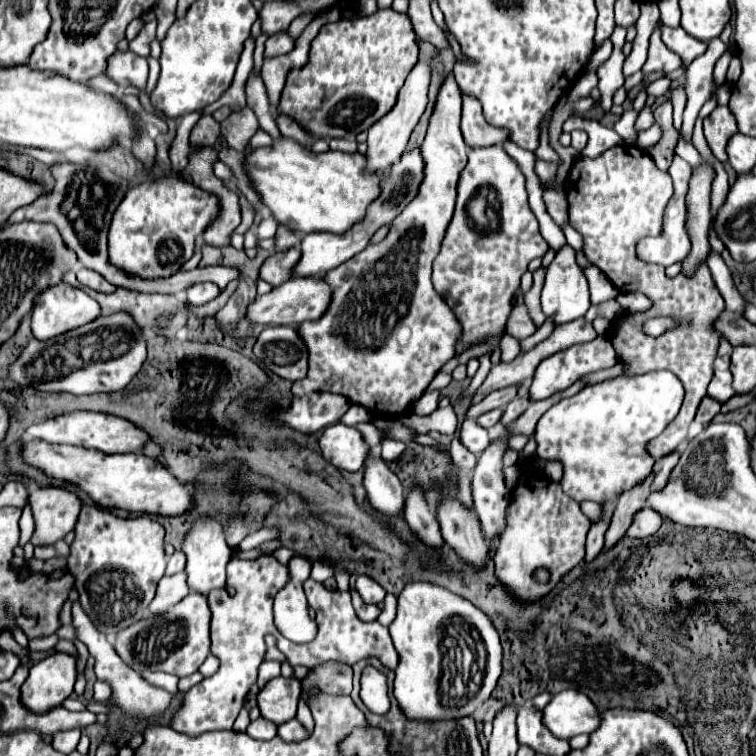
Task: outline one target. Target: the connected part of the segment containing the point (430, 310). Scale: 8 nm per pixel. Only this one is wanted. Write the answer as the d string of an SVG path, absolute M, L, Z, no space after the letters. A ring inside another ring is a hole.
M449 75L439 89L435 113L431 115L427 137L421 145L421 157L425 159L425 173L417 195L403 213L391 223L387 237L377 245L367 245L361 253L339 265L325 275L325 281L333 285L333 301L325 311L325 317L317 321L305 321L297 327L301 339L309 349L309 373L305 379L293 383L293 395L303 397L309 393L337 393L351 403L365 407L371 415L403 417L411 413L413 403L421 399L437 371L455 357L457 337L461 337L461 323L451 313L449 305L437 295L431 285L431 263L441 249L445 229L453 217L457 179L467 165L469 147L463 141L461 129L461 91Z

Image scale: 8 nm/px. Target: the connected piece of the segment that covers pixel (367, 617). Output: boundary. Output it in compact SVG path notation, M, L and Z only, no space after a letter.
M351 591L351 595L353 595L353 607L355 607L355 613L357 613L357 617L359 617L361 621L375 621L375 619L379 617L381 609L379 609L377 605L365 605L365 603L361 601L361 597L359 597L357 591Z

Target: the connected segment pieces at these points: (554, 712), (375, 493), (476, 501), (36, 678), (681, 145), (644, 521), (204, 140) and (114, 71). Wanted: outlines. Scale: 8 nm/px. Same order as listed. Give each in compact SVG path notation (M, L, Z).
M573 689L557 693L551 703L543 709L543 723L559 739L571 739L579 733L593 733L593 729L599 727L599 719L601 711L593 707L593 701L589 701L589 697L585 697L583 693L573 693Z
M371 451L365 457L365 489L371 505L385 513L385 515L397 515L403 509L405 491L397 475L387 467L387 463L381 457L375 457Z
M499 435L481 455L473 473L473 505L485 537L493 541L505 527L505 509L511 499L511 493L503 483L503 453L505 435Z
M53 653L31 667L21 687L21 703L33 713L61 707L73 693L75 677L75 659L67 653Z
M679 137L679 143L677 143L675 152L680 157L683 157L691 167L699 167L703 163L699 151L693 147L693 143L689 141L683 141L683 137Z
M649 507L633 515L633 523L627 529L627 537L649 537L655 535L661 525L661 515Z
M212 115L203 116L193 127L189 142L192 145L214 145L220 135L220 123Z
M115 51L109 61L105 75L115 81L121 89L133 85L139 89L145 89L147 83L147 59L137 57L131 51Z

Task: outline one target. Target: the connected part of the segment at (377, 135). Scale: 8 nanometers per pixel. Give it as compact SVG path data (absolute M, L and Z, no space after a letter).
M419 59L417 65L413 67L413 71L409 71L409 77L405 79L405 85L399 91L395 107L385 117L381 117L375 125L371 125L371 129L369 129L367 157L369 157L371 171L387 169L387 167L395 165L401 159L401 155L405 153L409 137L411 137L413 129L417 127L421 115L425 113L425 107L429 101L429 83L431 83L431 65L429 65L429 61Z

